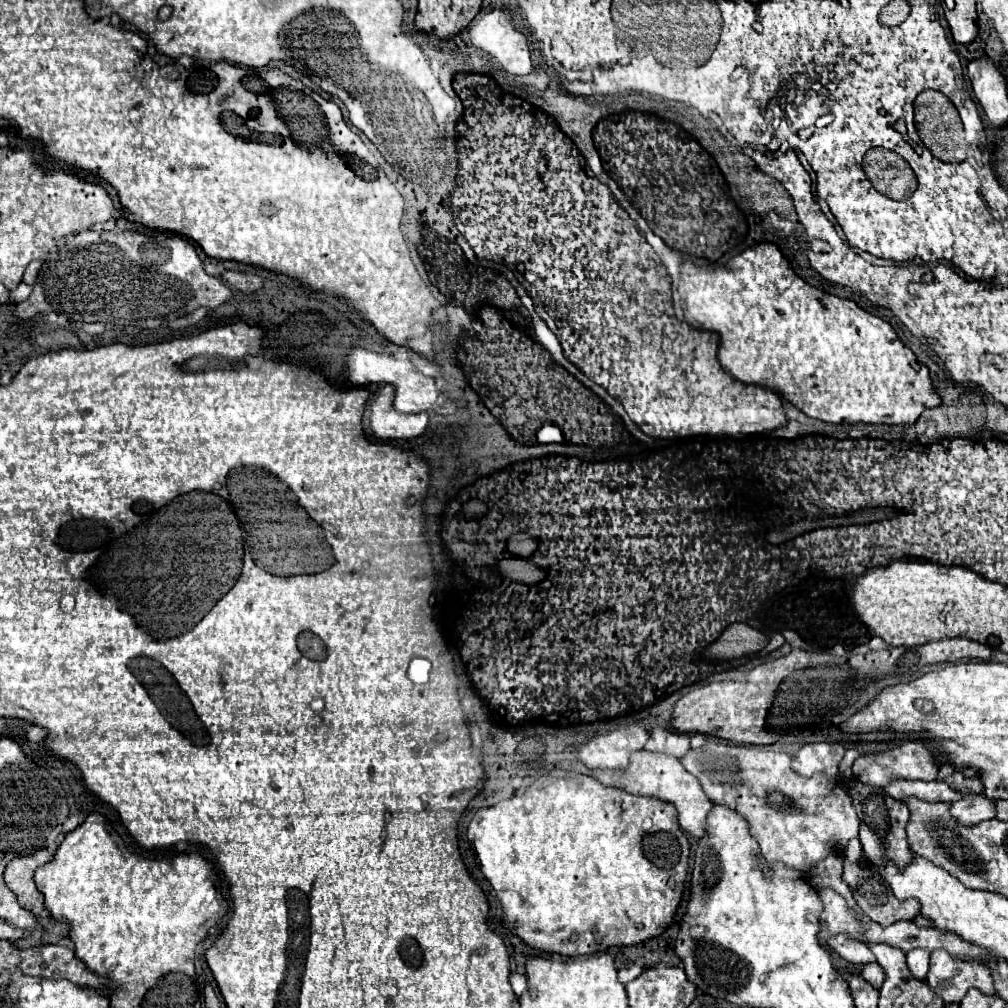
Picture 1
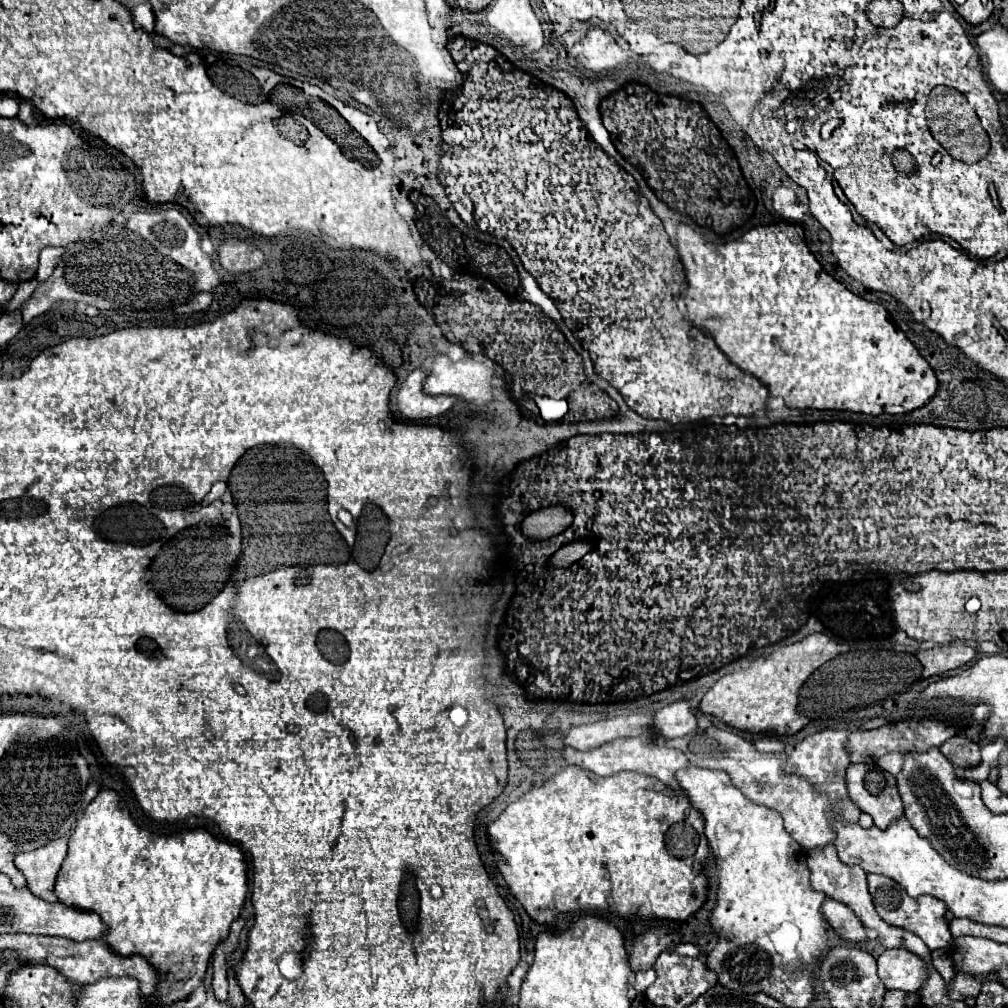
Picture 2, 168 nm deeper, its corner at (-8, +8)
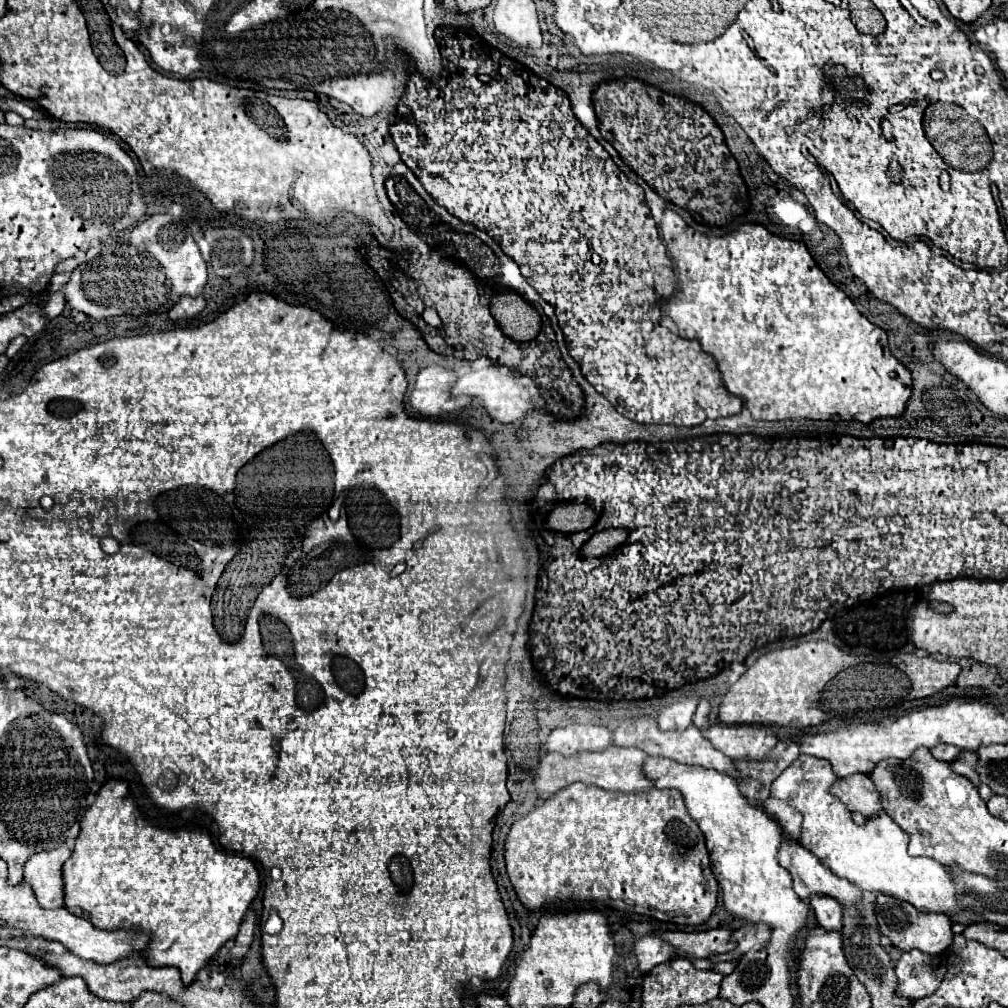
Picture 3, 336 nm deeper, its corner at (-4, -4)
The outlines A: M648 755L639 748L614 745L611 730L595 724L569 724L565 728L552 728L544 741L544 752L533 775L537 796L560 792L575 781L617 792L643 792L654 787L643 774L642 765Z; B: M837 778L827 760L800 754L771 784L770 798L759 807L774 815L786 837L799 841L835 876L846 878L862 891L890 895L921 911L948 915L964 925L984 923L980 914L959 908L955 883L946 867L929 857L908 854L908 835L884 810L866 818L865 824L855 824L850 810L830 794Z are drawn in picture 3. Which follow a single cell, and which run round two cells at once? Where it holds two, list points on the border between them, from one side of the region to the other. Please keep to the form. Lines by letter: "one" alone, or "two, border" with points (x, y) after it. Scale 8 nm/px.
A: two, border (613, 745), (611, 744), (601, 750), (586, 750), (565, 756), (558, 752), (544, 752)
B: two, border (770, 797), (783, 800), (801, 816), (798, 840)

